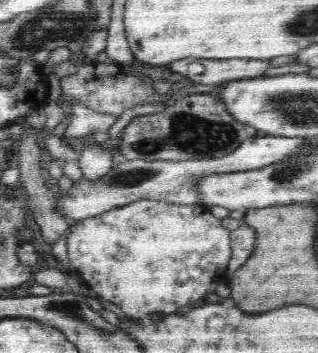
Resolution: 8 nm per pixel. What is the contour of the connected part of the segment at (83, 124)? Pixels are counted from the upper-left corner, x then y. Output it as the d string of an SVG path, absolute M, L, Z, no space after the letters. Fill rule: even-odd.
M77 103L72 106L71 121L63 134L63 140L73 140L73 138L81 138L87 134L96 132L105 132L113 124L117 117L115 115L103 114L93 109Z

